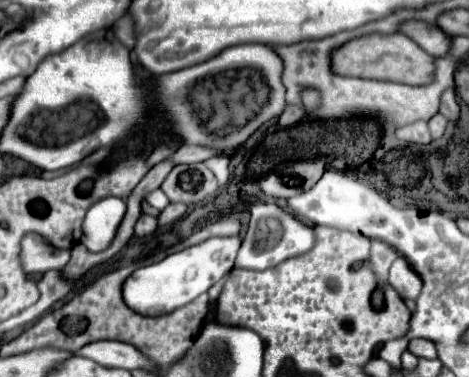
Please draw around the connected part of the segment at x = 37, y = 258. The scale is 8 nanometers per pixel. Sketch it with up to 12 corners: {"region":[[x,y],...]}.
{"region":[[38,235],[22,241],[22,265],[30,275],[64,269],[70,251],[54,249]]}

